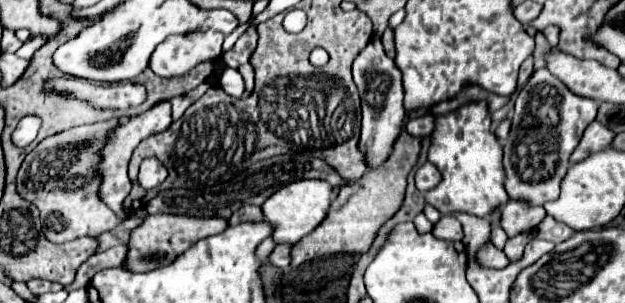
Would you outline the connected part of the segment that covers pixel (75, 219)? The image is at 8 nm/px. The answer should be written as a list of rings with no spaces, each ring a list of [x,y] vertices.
[[[110,119],[104,123],[82,125],[46,137],[22,161],[16,175],[16,191],[22,199],[32,203],[40,211],[42,235],[48,241],[66,243],[78,237],[98,237],[100,233],[106,233],[120,225],[116,213],[96,197],[98,175],[94,171],[94,149],[102,143],[98,141],[98,137],[116,125],[118,119]]]

